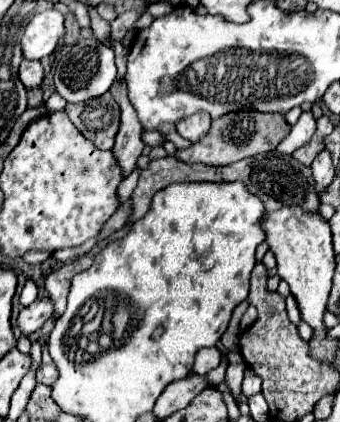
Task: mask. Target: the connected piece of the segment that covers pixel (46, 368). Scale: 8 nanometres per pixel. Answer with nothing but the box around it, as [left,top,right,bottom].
[36,335,58,385]

